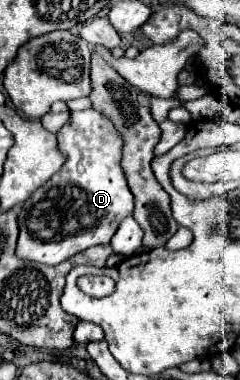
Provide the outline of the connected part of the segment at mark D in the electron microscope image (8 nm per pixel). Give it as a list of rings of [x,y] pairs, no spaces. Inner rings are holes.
[[[95,109],[75,111],[75,113],[71,113],[71,119],[59,129],[57,141],[59,141],[59,149],[67,155],[65,165],[61,167],[61,171],[57,171],[45,185],[41,185],[41,187],[23,203],[23,211],[19,213],[19,243],[17,243],[17,255],[19,255],[19,259],[43,263],[43,265],[59,265],[61,261],[73,257],[73,255],[79,253],[79,251],[85,251],[87,247],[93,247],[93,245],[107,245],[107,243],[111,241],[111,237],[115,235],[115,231],[119,229],[119,223],[121,223],[127,215],[133,215],[133,209],[135,209],[135,197],[131,195],[131,189],[127,187],[127,179],[125,179],[123,167],[121,167],[123,135],[119,135],[119,131],[117,131],[117,127],[111,123],[111,119],[107,119],[103,113],[99,113],[99,111],[95,111]]]

